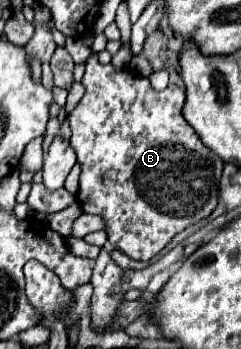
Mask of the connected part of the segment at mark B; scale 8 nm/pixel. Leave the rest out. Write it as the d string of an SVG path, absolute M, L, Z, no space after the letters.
M94 55L86 61L82 85L86 91L68 115L72 129L70 145L82 163L76 199L84 213L100 215L104 219L104 231L116 249L124 251L132 259L150 261L176 233L206 219L216 209L218 183L224 163L186 123L182 115L184 91L176 85L170 83L164 91L154 91L146 77L134 73L132 69L118 71L112 65L100 65Z

